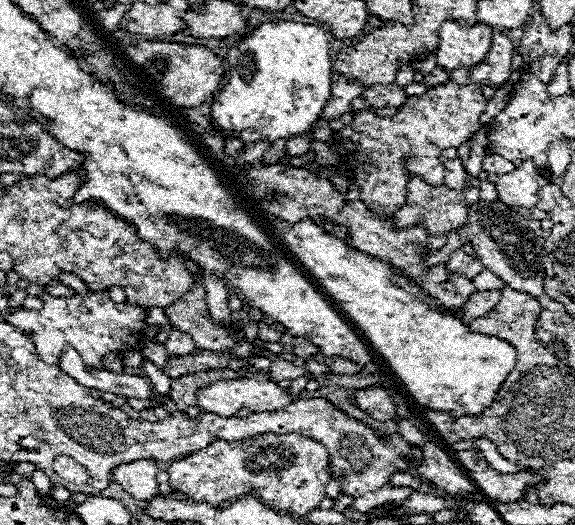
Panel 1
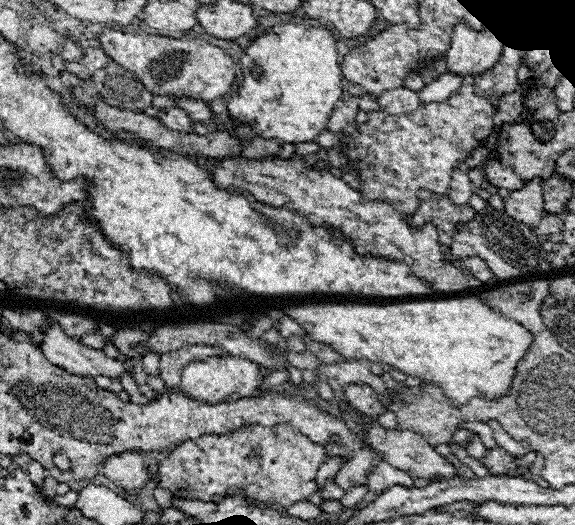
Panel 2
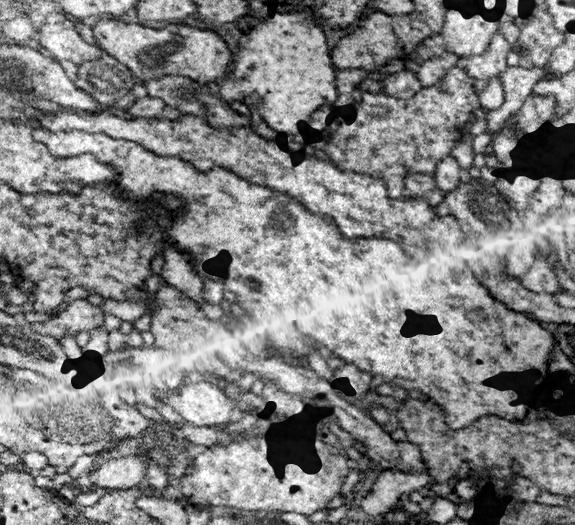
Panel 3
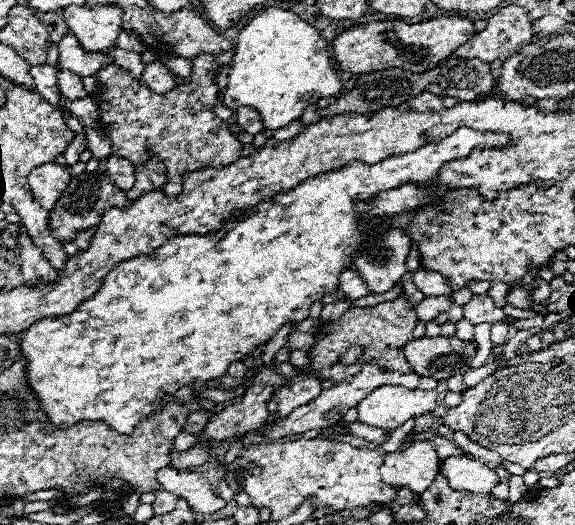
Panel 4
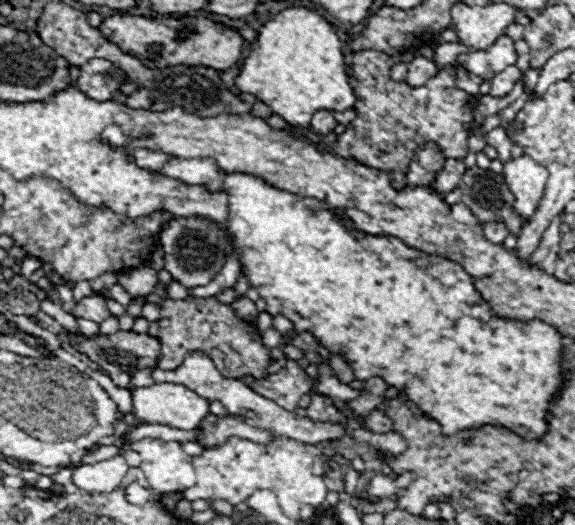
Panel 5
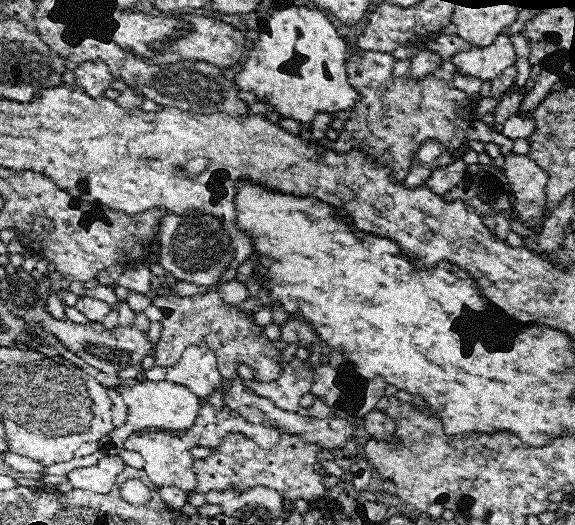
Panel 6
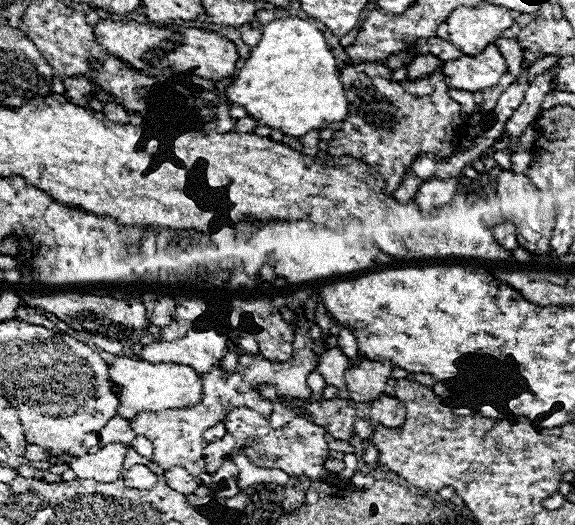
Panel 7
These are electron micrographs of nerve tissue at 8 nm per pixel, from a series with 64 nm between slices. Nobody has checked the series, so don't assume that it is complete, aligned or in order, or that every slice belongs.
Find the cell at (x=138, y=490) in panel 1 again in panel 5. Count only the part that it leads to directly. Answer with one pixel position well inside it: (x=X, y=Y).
(x=103, y=478)

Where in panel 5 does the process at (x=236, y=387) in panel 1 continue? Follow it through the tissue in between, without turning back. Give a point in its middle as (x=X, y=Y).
(x=168, y=404)

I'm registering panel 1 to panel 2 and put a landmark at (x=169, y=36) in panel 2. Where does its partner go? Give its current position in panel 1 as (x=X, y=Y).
(x=156, y=38)

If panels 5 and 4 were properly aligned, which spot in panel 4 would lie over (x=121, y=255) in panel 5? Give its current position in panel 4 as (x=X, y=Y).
(x=453, y=255)

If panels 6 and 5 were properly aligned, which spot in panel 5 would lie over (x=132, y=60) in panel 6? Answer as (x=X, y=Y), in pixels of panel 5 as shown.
(x=132, y=60)

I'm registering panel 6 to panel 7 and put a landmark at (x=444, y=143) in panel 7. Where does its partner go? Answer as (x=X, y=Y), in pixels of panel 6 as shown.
(x=452, y=129)

